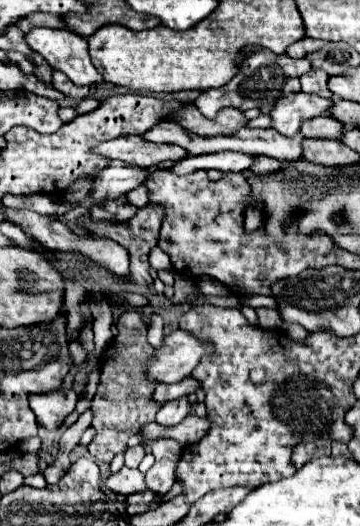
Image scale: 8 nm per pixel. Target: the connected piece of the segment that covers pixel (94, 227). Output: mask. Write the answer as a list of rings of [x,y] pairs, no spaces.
[[[144,207],[140,209],[130,221],[126,223],[110,223],[110,221],[92,221],[90,217],[80,219],[80,225],[88,227],[90,233],[106,235],[118,241],[130,253],[130,273],[132,281],[138,285],[152,285],[148,253],[158,241],[158,227],[162,223],[162,211],[158,207]]]

